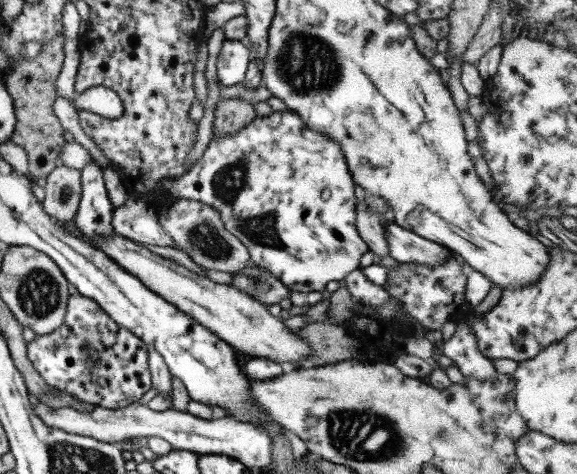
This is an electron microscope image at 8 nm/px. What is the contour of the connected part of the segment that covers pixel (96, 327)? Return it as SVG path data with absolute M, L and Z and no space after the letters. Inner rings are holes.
M73 291L68 297L64 322L61 325L52 334L37 335L31 342L26 342L30 362L33 362L38 374L50 386L58 388L80 401L107 409L124 408L139 401L150 390L152 382L147 345L138 336L112 320L95 300ZM87 356L92 359L97 358L97 360L87 365Z

